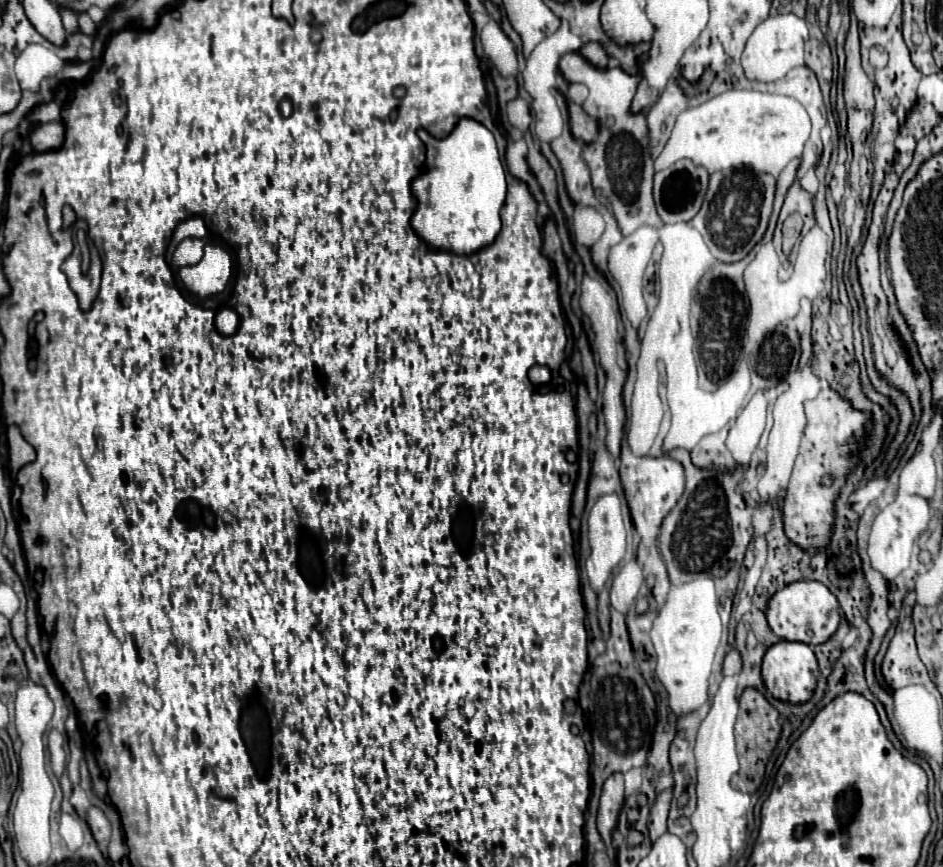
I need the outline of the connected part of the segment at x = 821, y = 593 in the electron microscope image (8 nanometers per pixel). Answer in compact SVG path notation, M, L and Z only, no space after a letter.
M793 582L787 588L775 592L767 608L767 622L779 638L797 640L809 646L827 642L835 634L839 620L839 602L835 594L821 582Z

